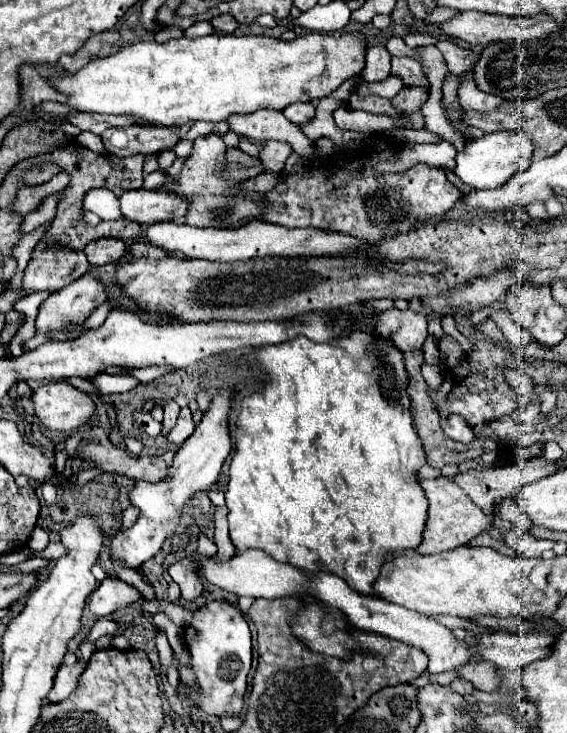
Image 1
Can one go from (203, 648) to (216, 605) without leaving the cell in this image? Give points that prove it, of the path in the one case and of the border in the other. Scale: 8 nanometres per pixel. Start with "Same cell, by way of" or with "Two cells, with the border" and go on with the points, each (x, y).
Same cell, by way of (215, 630)

